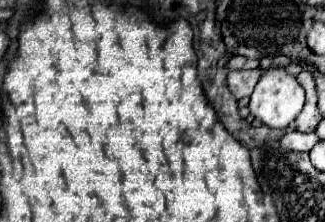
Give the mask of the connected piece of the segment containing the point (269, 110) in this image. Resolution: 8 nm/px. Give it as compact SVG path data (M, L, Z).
M271 68L257 82L251 94L249 112L265 126L283 130L297 118L303 102L305 90L297 78L283 72L281 68Z

